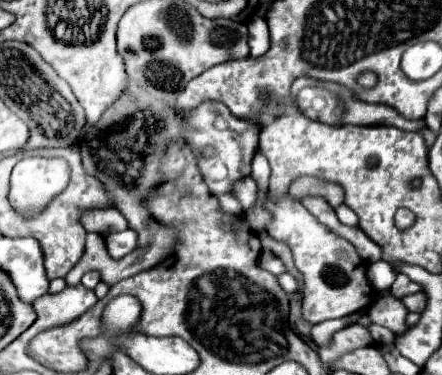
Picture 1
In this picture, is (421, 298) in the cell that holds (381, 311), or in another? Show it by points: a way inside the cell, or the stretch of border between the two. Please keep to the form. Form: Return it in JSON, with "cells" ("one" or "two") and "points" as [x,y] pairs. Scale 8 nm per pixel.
{"cells":"two","points":[[402,298],[405,307],[408,307],[408,310],[410,312]]}

